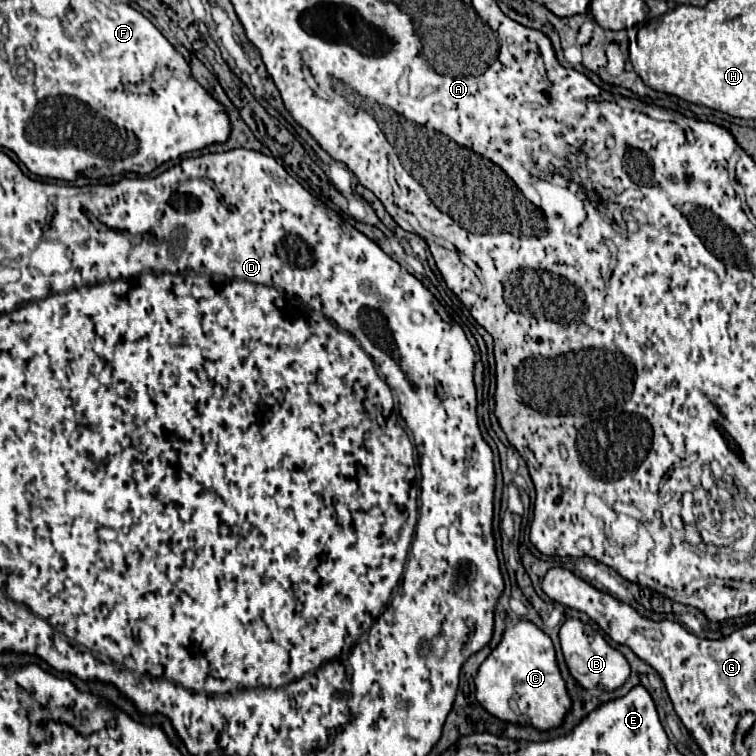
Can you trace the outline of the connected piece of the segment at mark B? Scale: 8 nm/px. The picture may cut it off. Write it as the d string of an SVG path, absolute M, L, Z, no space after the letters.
M567 618L565 624L559 630L561 638L561 650L567 662L567 668L571 676L583 686L583 688L595 688L601 686L603 690L615 690L621 688L623 682L629 678L629 662L621 652L609 646L609 642L595 630L589 630L581 620Z

